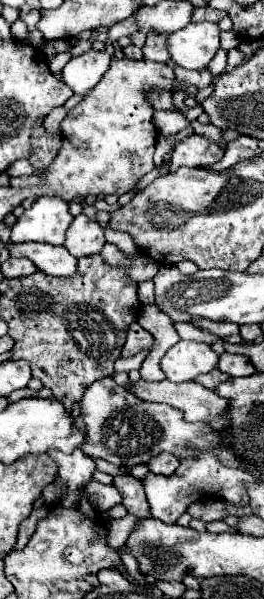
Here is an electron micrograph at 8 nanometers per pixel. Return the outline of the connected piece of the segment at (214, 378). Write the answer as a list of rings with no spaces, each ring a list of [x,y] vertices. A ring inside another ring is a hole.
[[[214,368],[212,372],[206,372],[206,374],[202,374],[202,376],[198,376],[196,378],[196,382],[200,382],[204,388],[208,388],[208,390],[216,390],[216,386],[220,384],[220,382],[226,382],[230,376],[226,376],[224,372],[220,372],[218,368]]]

